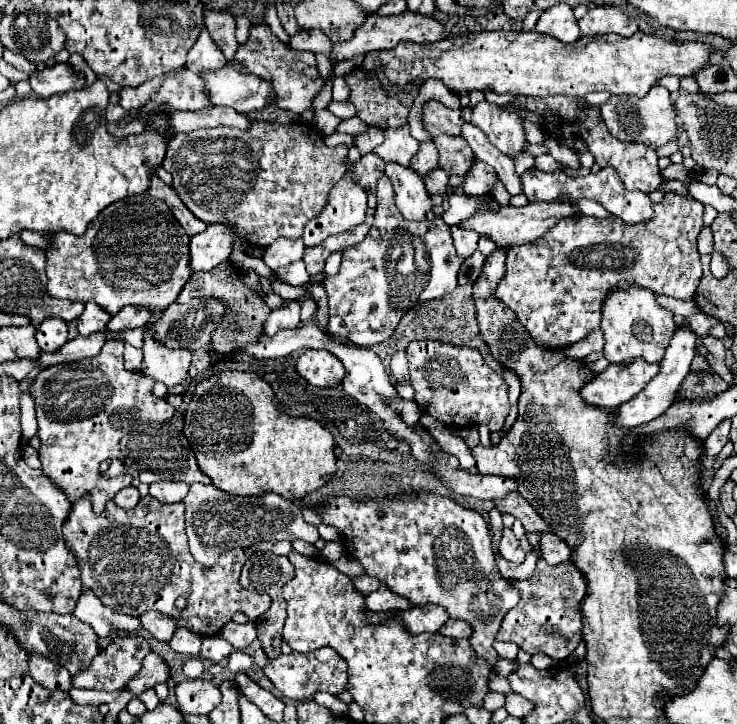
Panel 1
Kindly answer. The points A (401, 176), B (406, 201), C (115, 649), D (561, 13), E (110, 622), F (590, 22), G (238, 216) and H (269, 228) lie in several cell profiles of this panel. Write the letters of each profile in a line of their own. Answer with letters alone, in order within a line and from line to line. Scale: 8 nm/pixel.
A B
C
D
E
F
G H

